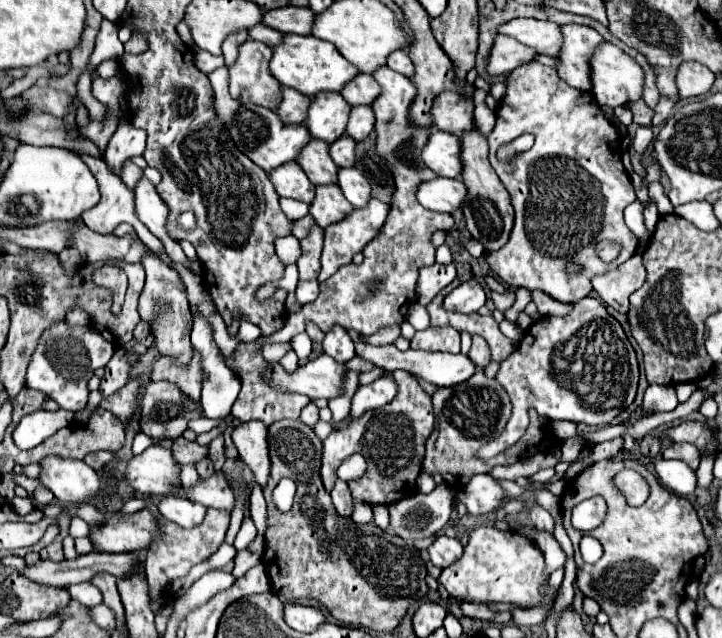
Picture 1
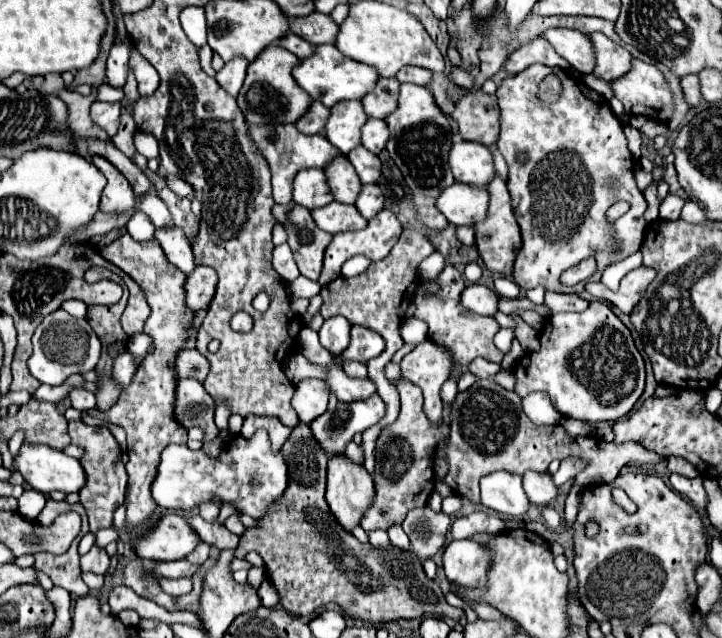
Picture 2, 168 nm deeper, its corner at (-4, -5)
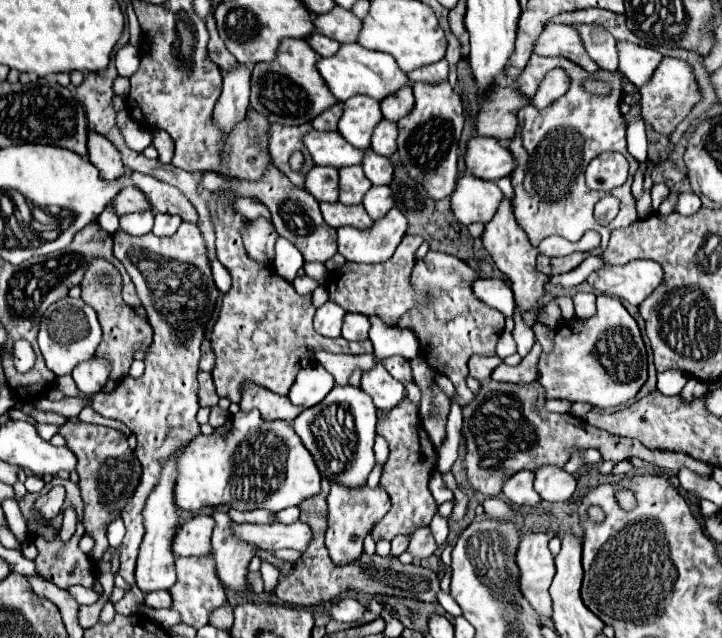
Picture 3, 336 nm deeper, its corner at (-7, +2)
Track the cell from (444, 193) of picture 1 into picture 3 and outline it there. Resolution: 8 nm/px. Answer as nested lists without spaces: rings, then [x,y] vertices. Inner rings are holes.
[[[465,174],[459,178],[457,188],[451,196],[451,210],[461,224],[489,222],[497,212],[503,192],[495,182],[487,182]]]

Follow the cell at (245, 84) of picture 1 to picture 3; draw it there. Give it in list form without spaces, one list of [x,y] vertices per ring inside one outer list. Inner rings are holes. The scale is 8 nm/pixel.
[[[283,38],[279,42],[275,60],[255,64],[251,72],[251,108],[263,114],[271,124],[299,126],[311,122],[325,108],[333,106],[337,100],[315,68],[319,58],[321,56],[317,56],[305,40]]]

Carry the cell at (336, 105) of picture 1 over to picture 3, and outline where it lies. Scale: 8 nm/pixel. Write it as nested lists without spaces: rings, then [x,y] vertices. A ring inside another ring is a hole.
[[[353,96],[343,106],[343,116],[339,120],[339,134],[355,148],[371,146],[371,132],[381,120],[379,102],[369,96]]]

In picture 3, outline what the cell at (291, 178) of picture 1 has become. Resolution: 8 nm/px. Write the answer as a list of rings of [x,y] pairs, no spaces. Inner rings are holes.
[[[313,166],[305,176],[305,190],[317,202],[337,202],[339,170],[333,166]]]

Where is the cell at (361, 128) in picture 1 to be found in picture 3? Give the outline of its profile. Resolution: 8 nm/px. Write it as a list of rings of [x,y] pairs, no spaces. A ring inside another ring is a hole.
[[[381,120],[375,130],[373,130],[373,138],[371,138],[371,148],[381,154],[381,156],[391,156],[395,152],[395,140],[397,140],[397,124],[389,122],[389,120]]]

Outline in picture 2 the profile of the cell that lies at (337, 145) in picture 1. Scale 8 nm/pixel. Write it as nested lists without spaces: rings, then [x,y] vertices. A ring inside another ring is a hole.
[[[356,147],[354,151],[348,153],[350,163],[354,165],[360,181],[366,183],[378,183],[380,179],[380,159],[378,155],[366,151],[366,147]]]

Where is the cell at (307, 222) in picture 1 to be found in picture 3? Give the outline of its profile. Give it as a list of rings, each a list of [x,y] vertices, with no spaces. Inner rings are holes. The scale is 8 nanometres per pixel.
[[[311,130],[303,136],[303,144],[309,150],[315,164],[321,166],[353,166],[361,164],[363,150],[353,148],[339,132],[317,132]]]

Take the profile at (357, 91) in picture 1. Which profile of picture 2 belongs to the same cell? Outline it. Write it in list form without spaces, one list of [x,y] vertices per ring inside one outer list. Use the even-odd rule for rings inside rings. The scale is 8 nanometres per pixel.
[[[380,79],[376,89],[362,99],[366,113],[374,119],[386,119],[398,107],[398,79]]]

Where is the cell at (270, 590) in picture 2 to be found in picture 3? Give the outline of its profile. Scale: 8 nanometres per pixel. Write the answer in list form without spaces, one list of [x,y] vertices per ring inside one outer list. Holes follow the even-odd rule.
[[[263,562],[261,564],[261,576],[263,576],[263,582],[265,582],[265,594],[273,594],[277,580],[279,580],[279,570],[273,564]]]

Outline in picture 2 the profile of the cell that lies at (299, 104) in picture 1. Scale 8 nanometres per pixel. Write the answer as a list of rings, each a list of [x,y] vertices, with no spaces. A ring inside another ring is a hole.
[[[314,101],[310,111],[296,123],[296,129],[306,135],[318,135],[322,133],[322,127],[326,127],[326,119],[330,117],[330,109],[322,103]]]

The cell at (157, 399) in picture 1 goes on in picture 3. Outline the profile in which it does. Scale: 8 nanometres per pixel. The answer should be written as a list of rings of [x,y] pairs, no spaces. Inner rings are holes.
[[[201,372],[197,374],[199,380],[199,406],[201,408],[213,408],[219,402],[219,396],[213,388],[213,378],[209,376],[209,372]]]

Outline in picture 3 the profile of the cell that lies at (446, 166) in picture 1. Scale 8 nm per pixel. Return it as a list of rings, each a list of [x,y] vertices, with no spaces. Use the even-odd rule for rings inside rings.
[[[475,136],[467,142],[465,150],[467,170],[483,180],[499,180],[509,176],[515,168],[515,160],[505,144],[495,138]]]

